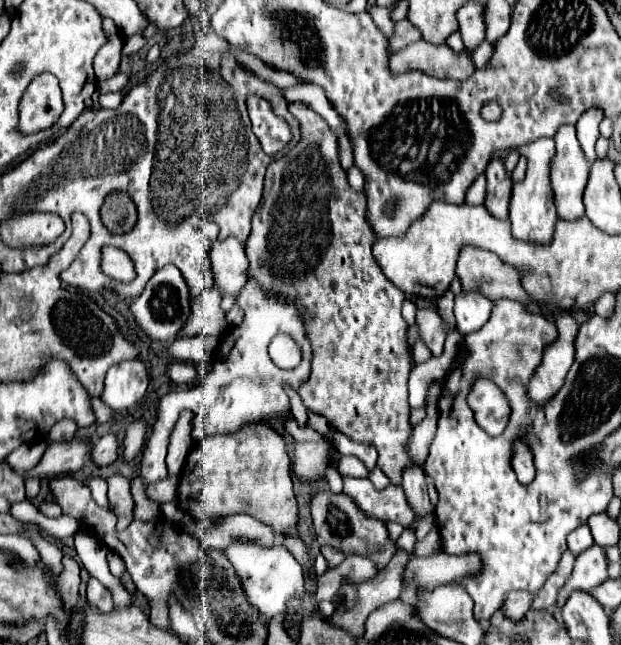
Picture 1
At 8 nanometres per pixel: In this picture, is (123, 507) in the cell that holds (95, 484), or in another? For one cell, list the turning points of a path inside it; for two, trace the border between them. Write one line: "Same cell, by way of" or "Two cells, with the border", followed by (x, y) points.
Two cells, with the border (107, 481), (107, 497), (111, 505), (111, 510)

